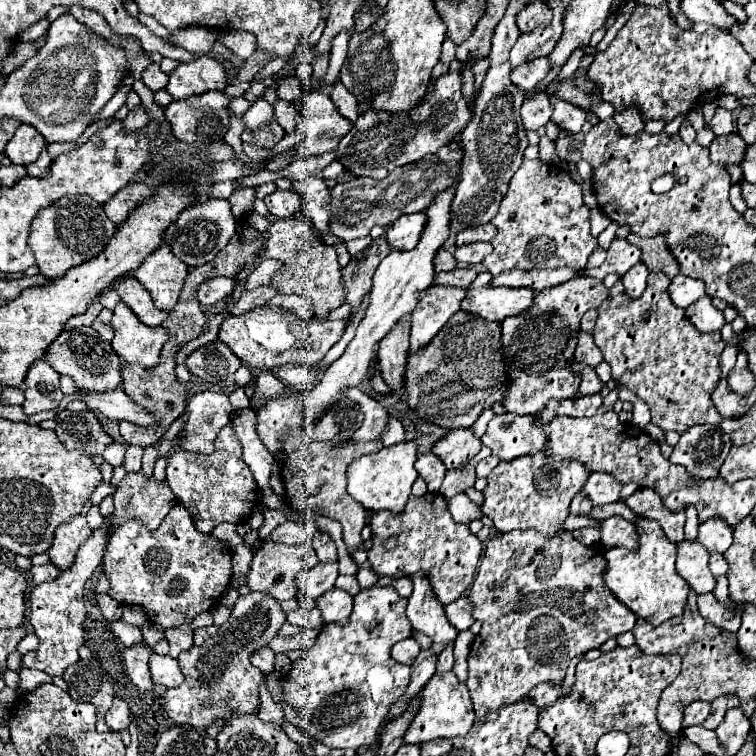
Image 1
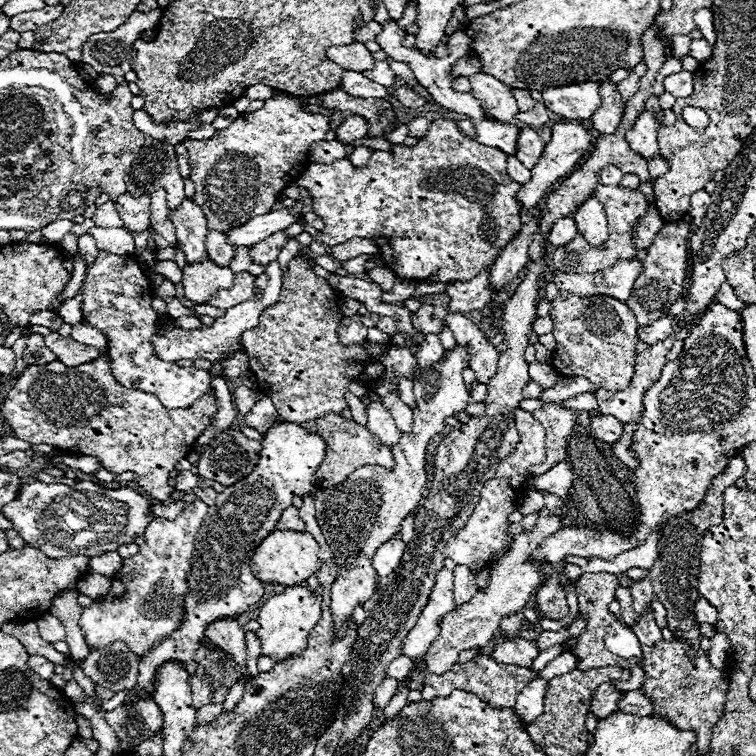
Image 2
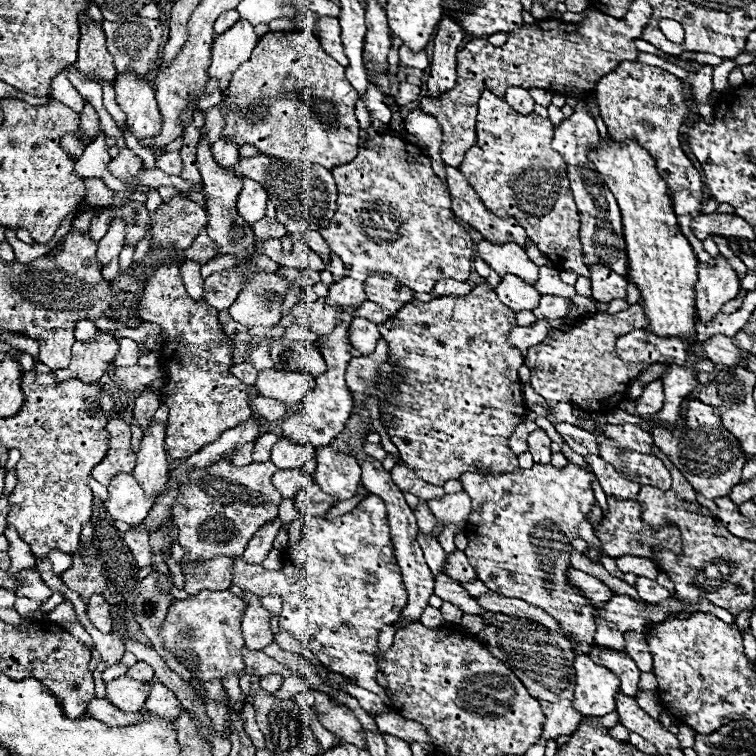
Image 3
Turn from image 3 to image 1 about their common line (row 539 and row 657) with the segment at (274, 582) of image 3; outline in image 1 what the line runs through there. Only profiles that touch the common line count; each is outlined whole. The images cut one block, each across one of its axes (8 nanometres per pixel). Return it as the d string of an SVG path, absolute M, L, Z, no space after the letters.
M372 586L354 596L354 610L348 626L324 624L316 642L304 650L302 658L282 680L284 700L294 706L308 726L306 736L324 742L328 748L372 746L388 706L404 694L410 668L390 656L390 648L412 636L412 626L404 614L406 598L388 586Z

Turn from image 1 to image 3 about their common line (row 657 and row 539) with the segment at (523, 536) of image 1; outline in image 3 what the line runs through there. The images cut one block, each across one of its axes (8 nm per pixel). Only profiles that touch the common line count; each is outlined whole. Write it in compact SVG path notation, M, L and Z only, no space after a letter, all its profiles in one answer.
M534 464L530 470L516 470L508 476L480 476L466 472L460 476L464 492L472 498L472 514L468 520L468 552L472 564L476 564L478 578L494 592L502 596L516 596L520 600L528 600L528 604L536 604L550 612L566 632L572 632L576 640L580 640L578 654L588 652L588 644L592 644L592 628L594 624L594 606L592 602L580 594L568 582L570 554L574 552L572 540L578 538L578 526L588 520L592 506L596 504L596 496L592 492L594 474L576 464L566 464L564 468L554 468L552 464Z

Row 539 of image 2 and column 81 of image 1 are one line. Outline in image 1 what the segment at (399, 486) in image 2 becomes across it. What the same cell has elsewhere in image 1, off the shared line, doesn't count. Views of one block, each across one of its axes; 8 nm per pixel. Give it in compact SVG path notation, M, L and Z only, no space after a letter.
M78 326L78 328L72 328L72 330L62 330L62 334L48 346L48 350L44 354L44 360L60 376L64 376L64 374L70 376L76 382L78 390L110 392L110 390L116 390L120 386L120 382L122 382L118 354L90 326Z

